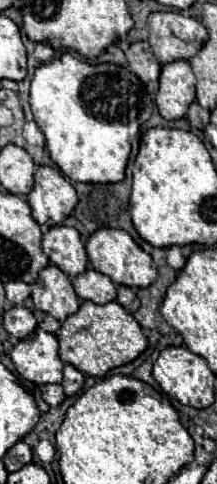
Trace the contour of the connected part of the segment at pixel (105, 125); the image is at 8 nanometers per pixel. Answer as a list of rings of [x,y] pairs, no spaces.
[[[63,54],[35,70],[31,110],[45,134],[51,160],[73,182],[121,182],[131,152],[131,138],[151,118],[153,100],[145,84],[123,66],[89,64]]]

